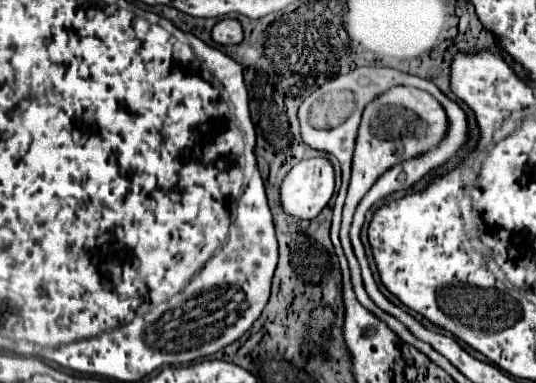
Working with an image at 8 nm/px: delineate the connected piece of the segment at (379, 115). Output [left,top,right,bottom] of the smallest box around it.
[340,87,448,257]

